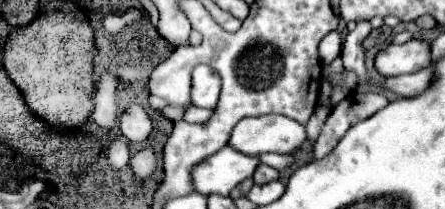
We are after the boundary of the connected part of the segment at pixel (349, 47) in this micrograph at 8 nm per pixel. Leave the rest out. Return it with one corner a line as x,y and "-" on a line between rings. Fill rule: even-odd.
359,21
357,29
353,29
341,49
341,59
343,59
343,67
353,71
357,75
357,85
367,85
371,83
371,77
365,69
365,49
361,47
361,41
371,33
371,25
369,21

